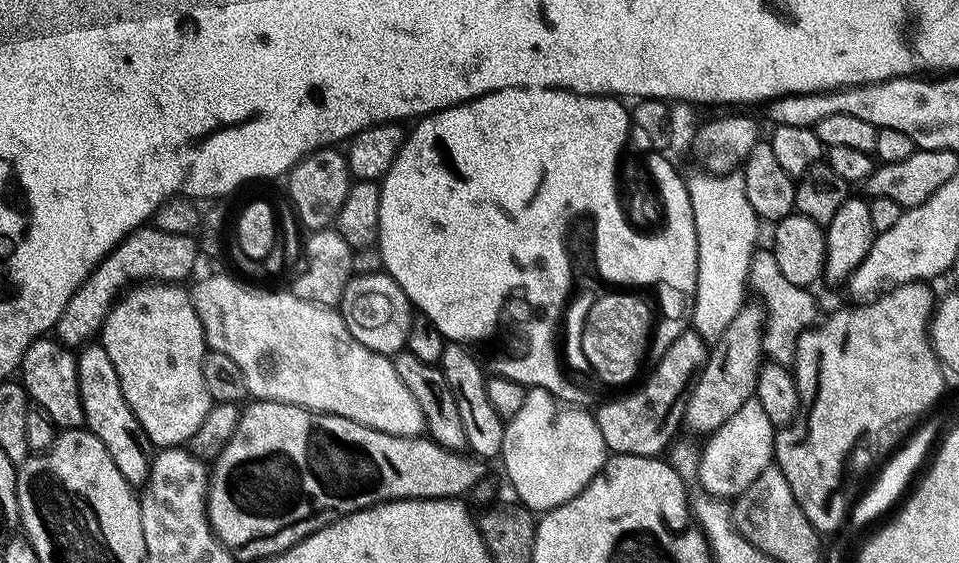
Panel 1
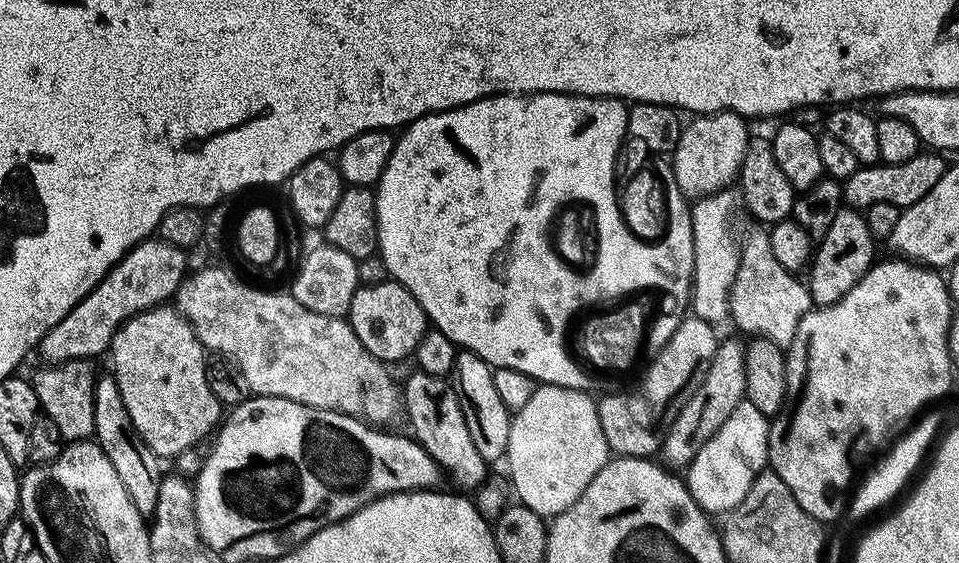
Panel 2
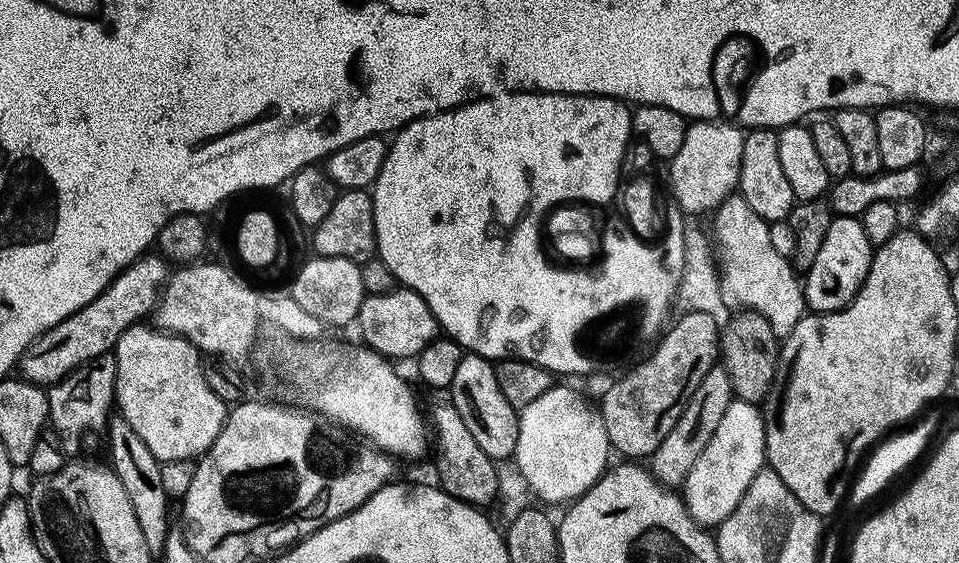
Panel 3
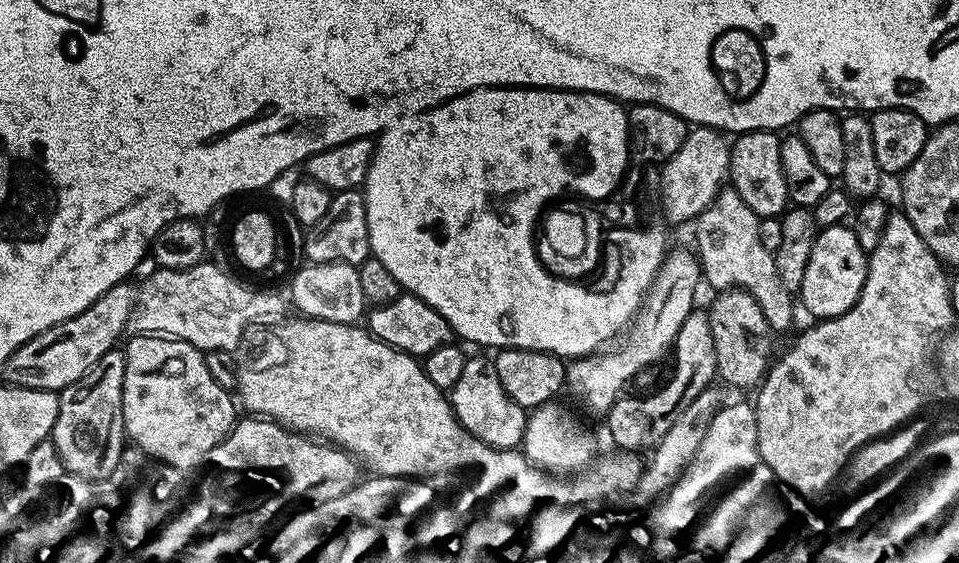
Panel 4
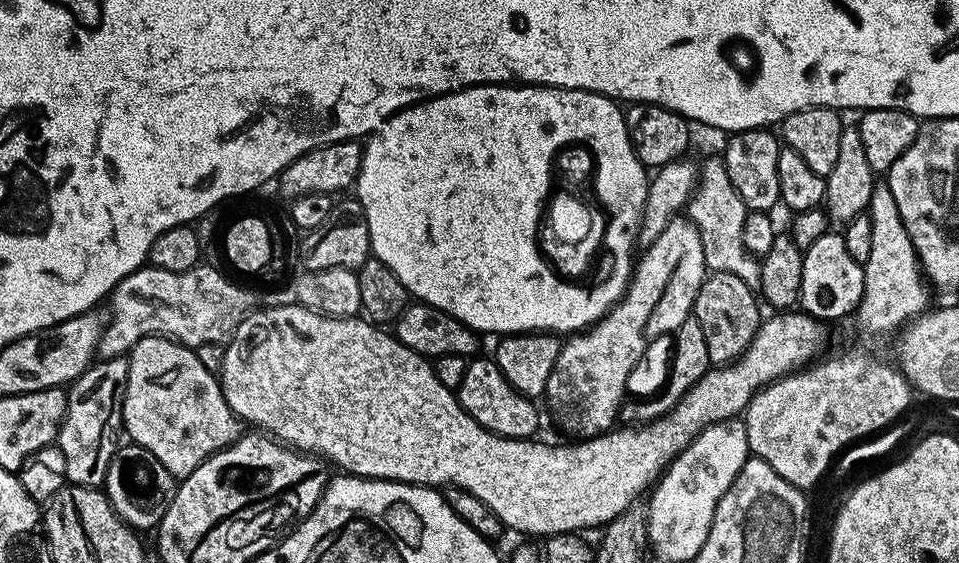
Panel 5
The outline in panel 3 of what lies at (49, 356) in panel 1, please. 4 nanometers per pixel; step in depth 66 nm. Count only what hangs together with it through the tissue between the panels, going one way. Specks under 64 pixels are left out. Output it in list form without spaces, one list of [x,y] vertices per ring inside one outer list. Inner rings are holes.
[[[109,354],[94,358],[90,363],[74,369],[69,376],[62,378],[56,384],[47,389],[48,415],[51,427],[56,427],[55,439],[59,447],[69,457],[76,458],[81,454],[92,454],[96,447],[103,445],[106,440],[108,421],[114,412],[114,401],[116,398],[116,358]]]

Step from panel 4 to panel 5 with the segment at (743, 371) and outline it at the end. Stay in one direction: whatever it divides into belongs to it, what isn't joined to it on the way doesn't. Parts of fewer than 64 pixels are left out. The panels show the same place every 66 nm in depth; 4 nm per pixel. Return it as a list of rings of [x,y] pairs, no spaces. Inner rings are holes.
[[[713,272],[705,275],[692,312],[698,326],[702,326],[702,334],[706,338],[706,351],[710,353],[710,365],[723,366],[739,360],[752,339],[756,337],[762,323],[756,296],[757,293],[752,287],[742,282],[742,278],[734,278],[734,274]]]

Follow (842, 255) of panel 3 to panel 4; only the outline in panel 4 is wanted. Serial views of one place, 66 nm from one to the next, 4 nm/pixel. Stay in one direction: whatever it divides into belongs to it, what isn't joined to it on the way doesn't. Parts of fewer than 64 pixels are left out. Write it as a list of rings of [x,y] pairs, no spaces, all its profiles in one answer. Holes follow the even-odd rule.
[[[841,222],[829,228],[820,228],[816,241],[810,250],[810,263],[806,265],[806,275],[802,278],[802,286],[798,300],[817,321],[829,320],[835,316],[846,314],[858,302],[862,294],[862,286],[868,277],[869,253],[858,246],[855,227]]]

